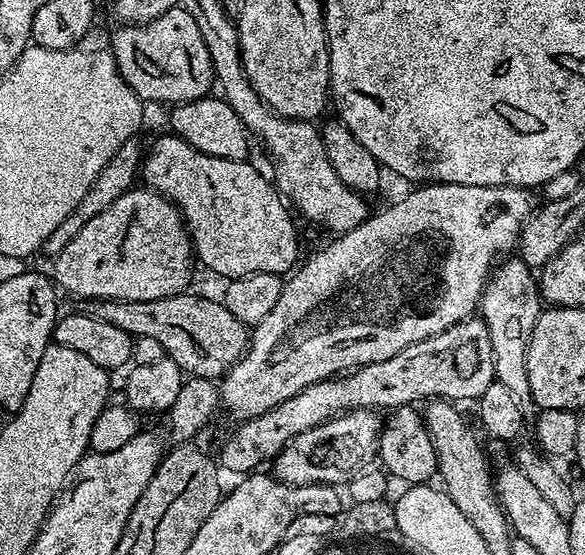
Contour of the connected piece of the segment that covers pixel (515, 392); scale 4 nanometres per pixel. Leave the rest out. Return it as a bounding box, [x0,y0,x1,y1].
[480,257,542,415]

